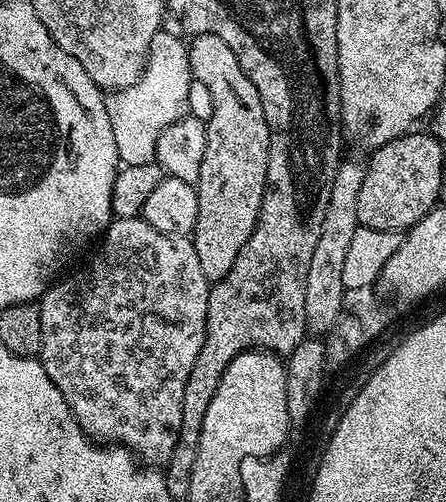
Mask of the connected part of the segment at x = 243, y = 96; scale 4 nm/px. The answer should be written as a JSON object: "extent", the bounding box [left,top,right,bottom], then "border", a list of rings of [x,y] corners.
{"extent":[187,35,271,281],"border":[[[197,35],[190,40],[187,56],[191,74],[205,81],[213,97],[213,117],[206,119],[207,140],[201,173],[195,184],[197,193],[197,225],[193,242],[201,261],[201,273],[209,281],[226,277],[237,261],[237,253],[245,249],[245,241],[257,225],[261,201],[267,184],[267,162],[271,134],[261,109],[257,85],[245,77],[233,49],[221,37]]]}

